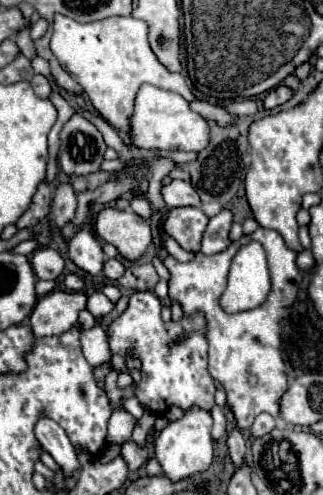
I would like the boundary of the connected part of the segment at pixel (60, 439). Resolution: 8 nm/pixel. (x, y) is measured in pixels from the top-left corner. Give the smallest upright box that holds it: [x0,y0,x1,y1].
[35,417,81,477]

